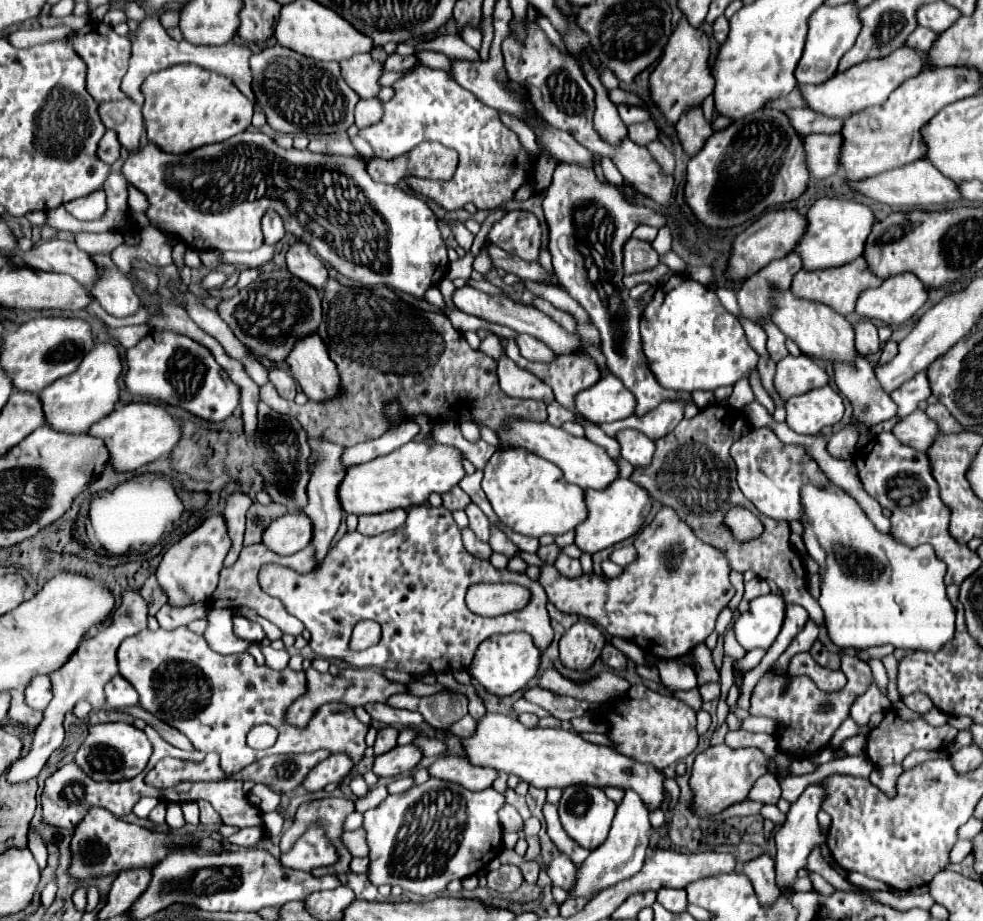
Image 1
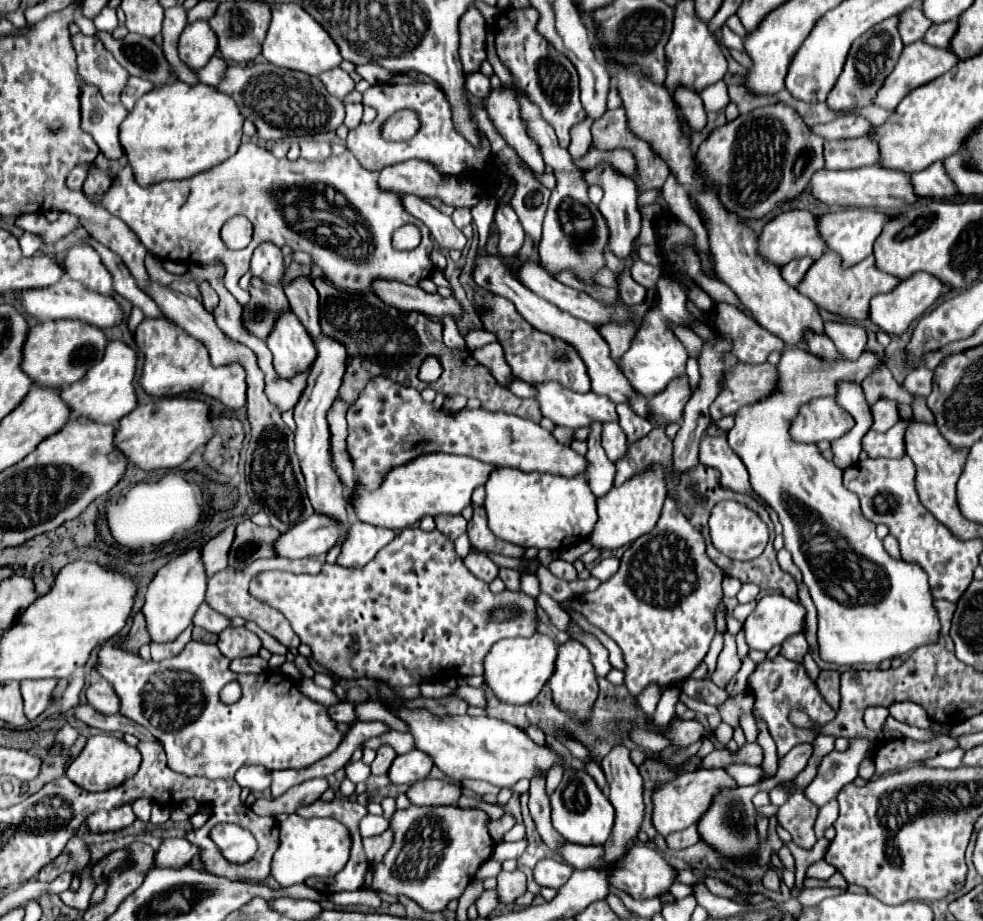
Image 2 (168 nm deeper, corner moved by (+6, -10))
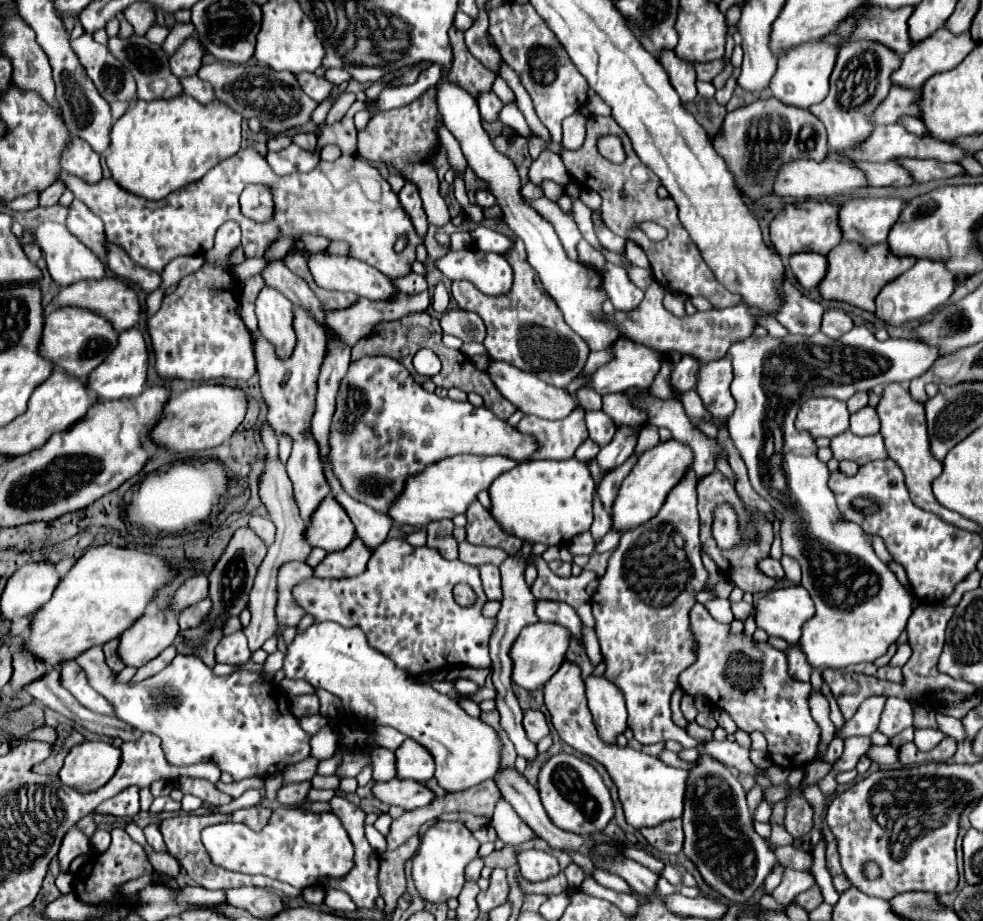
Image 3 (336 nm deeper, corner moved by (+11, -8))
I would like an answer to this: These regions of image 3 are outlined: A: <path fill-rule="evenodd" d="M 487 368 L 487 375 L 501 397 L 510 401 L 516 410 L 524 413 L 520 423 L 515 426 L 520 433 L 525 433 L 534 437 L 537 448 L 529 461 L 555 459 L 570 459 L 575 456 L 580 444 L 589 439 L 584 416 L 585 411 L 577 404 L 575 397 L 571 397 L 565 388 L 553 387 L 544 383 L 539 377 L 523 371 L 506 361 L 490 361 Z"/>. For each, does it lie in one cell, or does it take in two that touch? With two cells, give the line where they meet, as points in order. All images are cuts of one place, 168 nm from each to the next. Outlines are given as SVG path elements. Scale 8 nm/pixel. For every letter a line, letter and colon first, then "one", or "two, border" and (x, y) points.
A: two, border (577, 404), (566, 416), (559, 419), (544, 419), (532, 414), (524, 415)

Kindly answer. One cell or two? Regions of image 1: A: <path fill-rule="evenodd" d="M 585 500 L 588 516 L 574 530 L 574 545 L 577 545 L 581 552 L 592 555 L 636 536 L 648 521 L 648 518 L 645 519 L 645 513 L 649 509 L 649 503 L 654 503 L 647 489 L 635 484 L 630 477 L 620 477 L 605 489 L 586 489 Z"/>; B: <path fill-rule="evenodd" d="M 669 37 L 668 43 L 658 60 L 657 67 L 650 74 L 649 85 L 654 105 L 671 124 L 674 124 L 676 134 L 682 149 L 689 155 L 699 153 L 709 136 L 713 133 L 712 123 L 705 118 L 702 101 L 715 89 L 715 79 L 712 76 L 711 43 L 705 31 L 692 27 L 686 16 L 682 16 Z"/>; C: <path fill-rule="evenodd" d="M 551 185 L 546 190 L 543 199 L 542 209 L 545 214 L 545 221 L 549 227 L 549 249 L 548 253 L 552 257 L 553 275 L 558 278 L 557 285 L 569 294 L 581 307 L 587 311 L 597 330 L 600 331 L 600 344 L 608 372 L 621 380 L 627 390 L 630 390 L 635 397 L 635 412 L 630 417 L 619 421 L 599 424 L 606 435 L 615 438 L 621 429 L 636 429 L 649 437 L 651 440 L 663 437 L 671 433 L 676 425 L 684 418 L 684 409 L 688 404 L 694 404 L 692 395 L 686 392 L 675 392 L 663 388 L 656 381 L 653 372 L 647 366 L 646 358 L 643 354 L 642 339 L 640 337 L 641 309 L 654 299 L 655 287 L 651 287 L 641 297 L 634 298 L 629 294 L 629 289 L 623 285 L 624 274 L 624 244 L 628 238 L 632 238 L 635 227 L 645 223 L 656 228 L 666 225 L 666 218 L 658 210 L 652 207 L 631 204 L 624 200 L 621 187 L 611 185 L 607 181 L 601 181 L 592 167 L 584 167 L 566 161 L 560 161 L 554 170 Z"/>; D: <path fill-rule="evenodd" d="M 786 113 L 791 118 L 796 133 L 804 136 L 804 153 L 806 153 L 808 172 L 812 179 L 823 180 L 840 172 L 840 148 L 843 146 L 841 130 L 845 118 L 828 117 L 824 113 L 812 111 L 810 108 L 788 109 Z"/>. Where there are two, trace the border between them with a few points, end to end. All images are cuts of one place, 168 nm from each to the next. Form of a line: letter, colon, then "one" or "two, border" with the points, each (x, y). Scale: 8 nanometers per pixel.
A: one
B: two, border (700, 104), (689, 107), (675, 124)
C: two, border (688, 403), (683, 399), (667, 399), (656, 404), (646, 413), (641, 415), (634, 414)
D: two, border (840, 132), (812, 132), (804, 136)

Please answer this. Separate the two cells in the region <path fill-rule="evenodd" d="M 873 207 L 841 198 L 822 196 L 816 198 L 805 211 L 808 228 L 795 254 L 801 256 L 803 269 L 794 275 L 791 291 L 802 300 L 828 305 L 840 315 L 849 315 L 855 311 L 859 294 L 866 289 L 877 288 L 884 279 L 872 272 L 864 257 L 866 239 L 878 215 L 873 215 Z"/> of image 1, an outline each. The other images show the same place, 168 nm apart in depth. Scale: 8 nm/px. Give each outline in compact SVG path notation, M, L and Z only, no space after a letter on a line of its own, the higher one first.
M822 196L816 198L805 211L808 219L808 228L799 245L796 245L795 254L801 256L803 269L815 271L818 269L835 268L855 261L856 257L864 256L866 239L878 215L873 215L873 207L866 204L841 198Z
M860 256L856 257L855 261L847 262L847 265L840 265L835 268L815 271L800 269L794 275L790 288L792 293L797 297L802 297L802 300L828 305L828 308L833 309L836 313L846 316L855 311L860 293L866 289L880 287L883 281L884 279L877 277L876 273L872 272L865 257Z

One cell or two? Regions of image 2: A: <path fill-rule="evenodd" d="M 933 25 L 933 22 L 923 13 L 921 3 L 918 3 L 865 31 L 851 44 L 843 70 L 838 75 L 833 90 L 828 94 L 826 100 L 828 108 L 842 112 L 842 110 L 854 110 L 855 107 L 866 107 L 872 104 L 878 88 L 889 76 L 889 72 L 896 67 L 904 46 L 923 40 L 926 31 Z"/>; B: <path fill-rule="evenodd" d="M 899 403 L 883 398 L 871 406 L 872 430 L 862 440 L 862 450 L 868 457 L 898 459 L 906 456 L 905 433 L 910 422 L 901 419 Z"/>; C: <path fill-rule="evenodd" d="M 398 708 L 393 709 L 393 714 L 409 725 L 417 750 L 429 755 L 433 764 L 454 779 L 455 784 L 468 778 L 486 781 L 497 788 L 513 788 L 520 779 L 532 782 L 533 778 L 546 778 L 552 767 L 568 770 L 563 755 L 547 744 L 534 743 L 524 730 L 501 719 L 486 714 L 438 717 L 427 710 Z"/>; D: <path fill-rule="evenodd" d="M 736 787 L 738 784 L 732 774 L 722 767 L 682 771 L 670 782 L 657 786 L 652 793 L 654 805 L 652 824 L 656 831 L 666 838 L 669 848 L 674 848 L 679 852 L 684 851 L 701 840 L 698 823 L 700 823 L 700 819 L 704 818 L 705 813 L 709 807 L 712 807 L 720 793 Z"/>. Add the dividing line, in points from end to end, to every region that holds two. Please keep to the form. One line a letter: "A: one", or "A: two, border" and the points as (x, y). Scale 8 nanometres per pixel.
A: two, border (898, 15), (899, 22), (897, 27), (900, 39), (904, 45)
B: two, border (901, 420), (883, 432), (872, 430)
C: one
D: two, border (697, 824), (672, 832), (665, 837)

